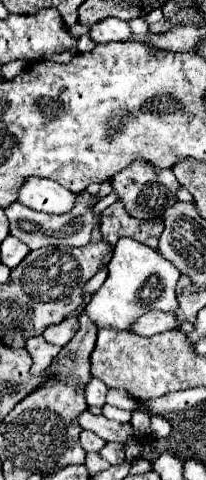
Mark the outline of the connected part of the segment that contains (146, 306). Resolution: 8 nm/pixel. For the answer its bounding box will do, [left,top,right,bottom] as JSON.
[86,238,180,330]

